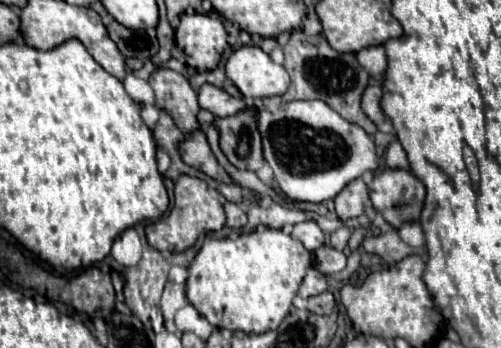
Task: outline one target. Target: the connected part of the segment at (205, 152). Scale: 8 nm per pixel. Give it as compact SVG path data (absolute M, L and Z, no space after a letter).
M202 130L194 132L192 136L188 136L182 146L180 146L180 152L182 152L182 160L198 170L202 170L206 176L218 180L218 182L232 182L232 178L224 172L224 168L218 164L218 160L214 158L208 142L206 142L206 136Z

